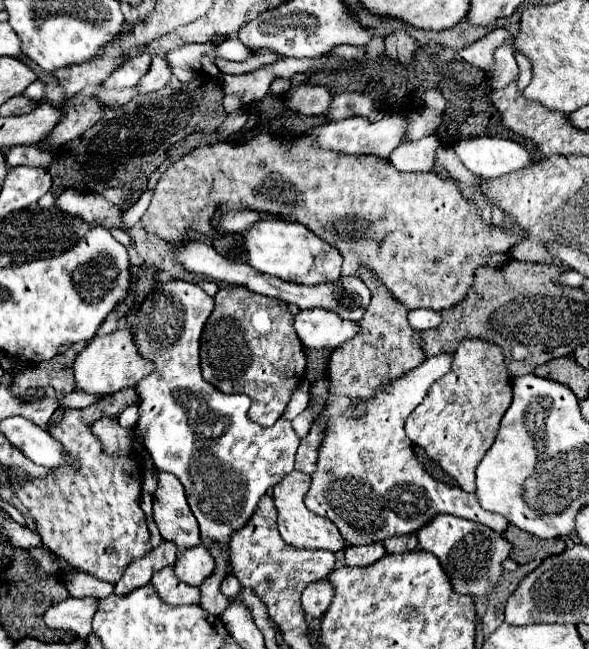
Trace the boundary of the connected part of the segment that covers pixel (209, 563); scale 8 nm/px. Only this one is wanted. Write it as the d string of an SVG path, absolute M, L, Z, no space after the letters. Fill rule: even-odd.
M200 545L182 549L174 563L176 577L186 585L194 585L194 587L198 587L206 577L210 577L212 571L214 571L214 559Z

